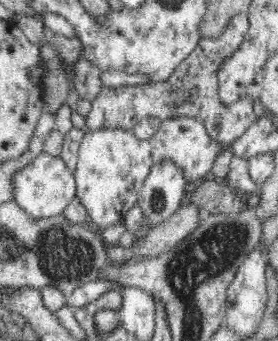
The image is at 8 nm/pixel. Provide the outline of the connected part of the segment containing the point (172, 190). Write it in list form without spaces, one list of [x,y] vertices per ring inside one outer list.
[[[164,158],[148,172],[140,189],[138,205],[150,226],[161,224],[185,204],[188,183],[180,166]]]

